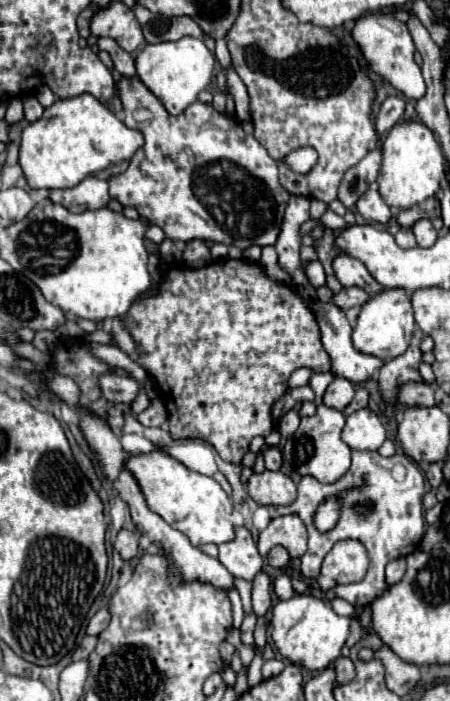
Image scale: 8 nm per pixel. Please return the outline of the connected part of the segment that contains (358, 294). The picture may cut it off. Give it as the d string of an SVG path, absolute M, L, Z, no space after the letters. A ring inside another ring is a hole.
M346 287L338 295L334 295L334 303L342 311L346 311L350 307L356 307L356 305L364 305L368 299L370 299L370 295L360 287Z

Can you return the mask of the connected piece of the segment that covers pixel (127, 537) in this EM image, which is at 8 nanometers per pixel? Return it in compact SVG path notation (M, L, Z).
M120 529L118 537L114 541L114 549L120 553L120 557L124 561L134 559L138 553L138 533L132 533L128 529Z

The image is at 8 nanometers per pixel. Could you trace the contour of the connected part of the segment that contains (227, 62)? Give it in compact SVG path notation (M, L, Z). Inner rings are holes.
M224 39L216 41L216 51L214 53L216 53L216 59L222 65L222 69L232 69L232 59L230 59L230 53L228 53L228 47L226 47Z

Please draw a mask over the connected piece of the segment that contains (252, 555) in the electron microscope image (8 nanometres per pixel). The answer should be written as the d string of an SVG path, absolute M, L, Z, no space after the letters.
M236 527L236 539L218 545L220 563L230 571L234 579L250 581L262 569L262 557L246 527Z

